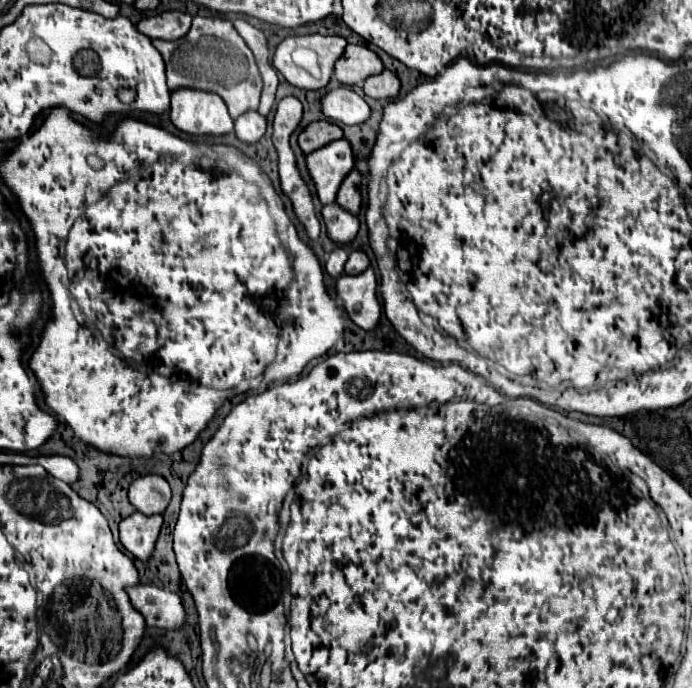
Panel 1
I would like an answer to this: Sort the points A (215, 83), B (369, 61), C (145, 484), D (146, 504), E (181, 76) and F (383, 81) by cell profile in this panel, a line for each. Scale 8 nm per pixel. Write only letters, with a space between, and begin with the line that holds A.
A E
B
C D
F

